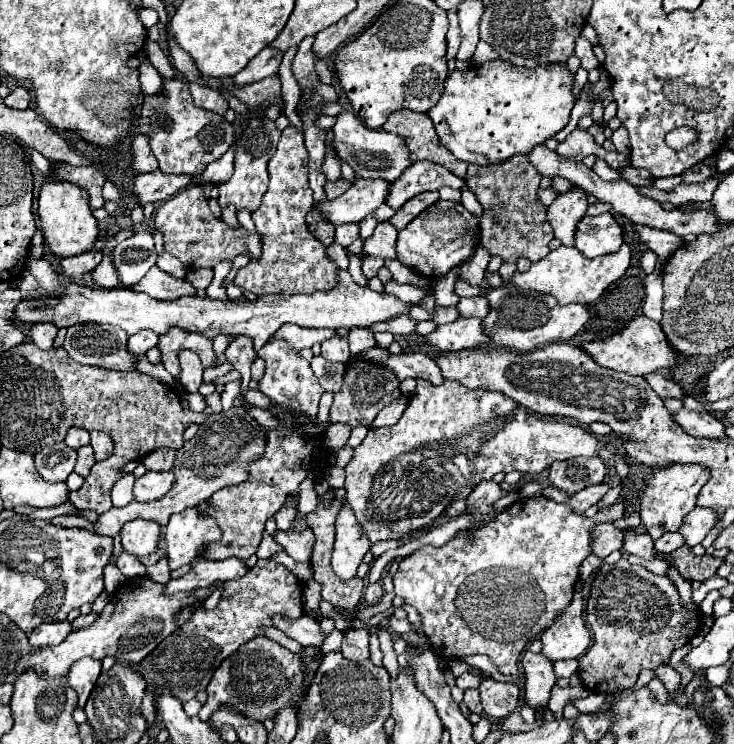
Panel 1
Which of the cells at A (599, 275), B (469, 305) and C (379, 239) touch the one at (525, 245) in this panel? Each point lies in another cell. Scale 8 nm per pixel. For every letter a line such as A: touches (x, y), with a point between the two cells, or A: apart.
A: touches (541, 258)
B: apart
C: apart

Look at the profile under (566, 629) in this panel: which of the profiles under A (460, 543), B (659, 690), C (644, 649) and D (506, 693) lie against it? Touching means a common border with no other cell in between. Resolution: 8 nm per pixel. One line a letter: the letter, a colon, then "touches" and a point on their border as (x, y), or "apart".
A: touches (557, 615)
B: apart
C: touches (590, 634)
D: apart

